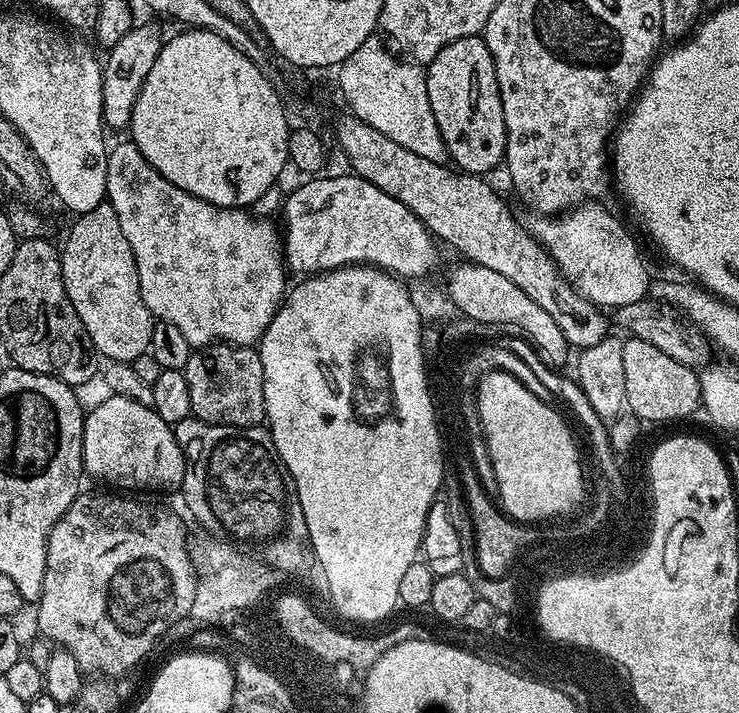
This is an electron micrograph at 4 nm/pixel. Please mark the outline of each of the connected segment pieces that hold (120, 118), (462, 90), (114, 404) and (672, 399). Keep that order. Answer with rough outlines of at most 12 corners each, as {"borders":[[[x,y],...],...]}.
{"borders":[[[137,23],[102,60],[105,129],[127,129],[162,35]],[[483,35],[442,46],[426,94],[459,171],[503,165],[506,118]],[[105,395],[84,418],[84,471],[113,489],[184,482],[173,425]],[[624,340],[626,408],[641,422],[701,411],[697,369]]]}

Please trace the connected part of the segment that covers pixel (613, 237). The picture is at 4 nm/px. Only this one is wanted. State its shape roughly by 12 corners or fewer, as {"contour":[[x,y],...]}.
{"contour":[[598,202],[530,224],[601,310],[650,292],[628,228]]}

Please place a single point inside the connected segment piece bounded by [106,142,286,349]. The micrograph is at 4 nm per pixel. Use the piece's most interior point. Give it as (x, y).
(218, 273)

